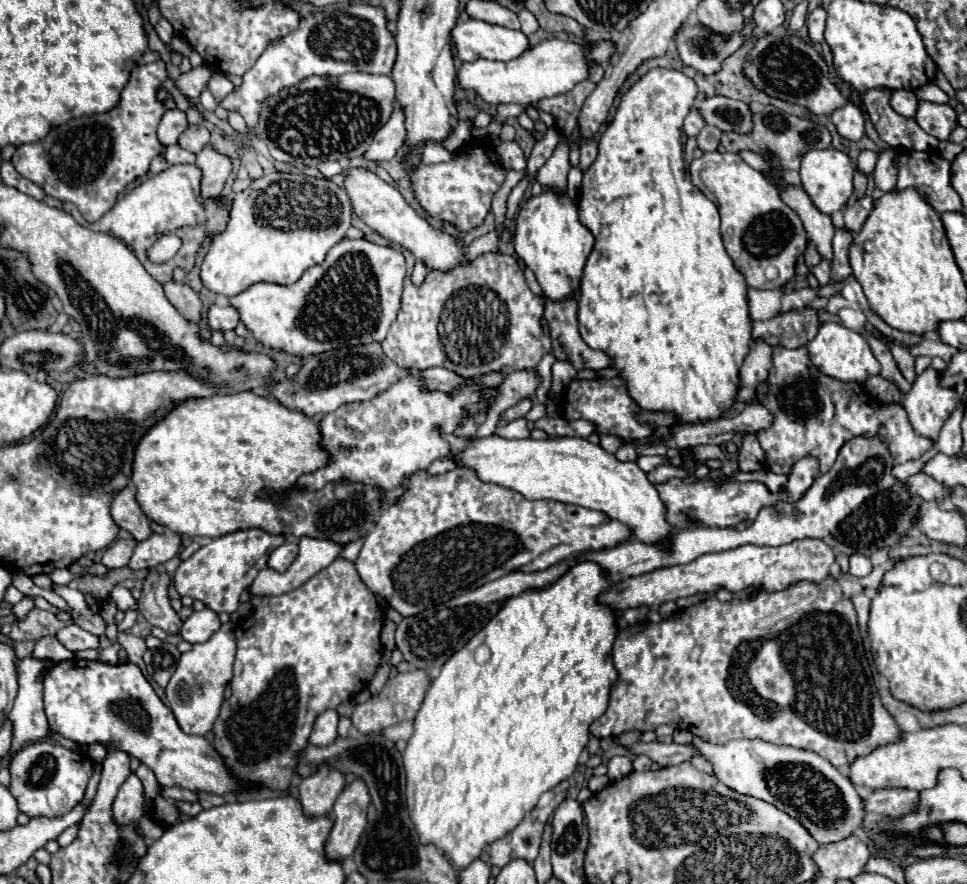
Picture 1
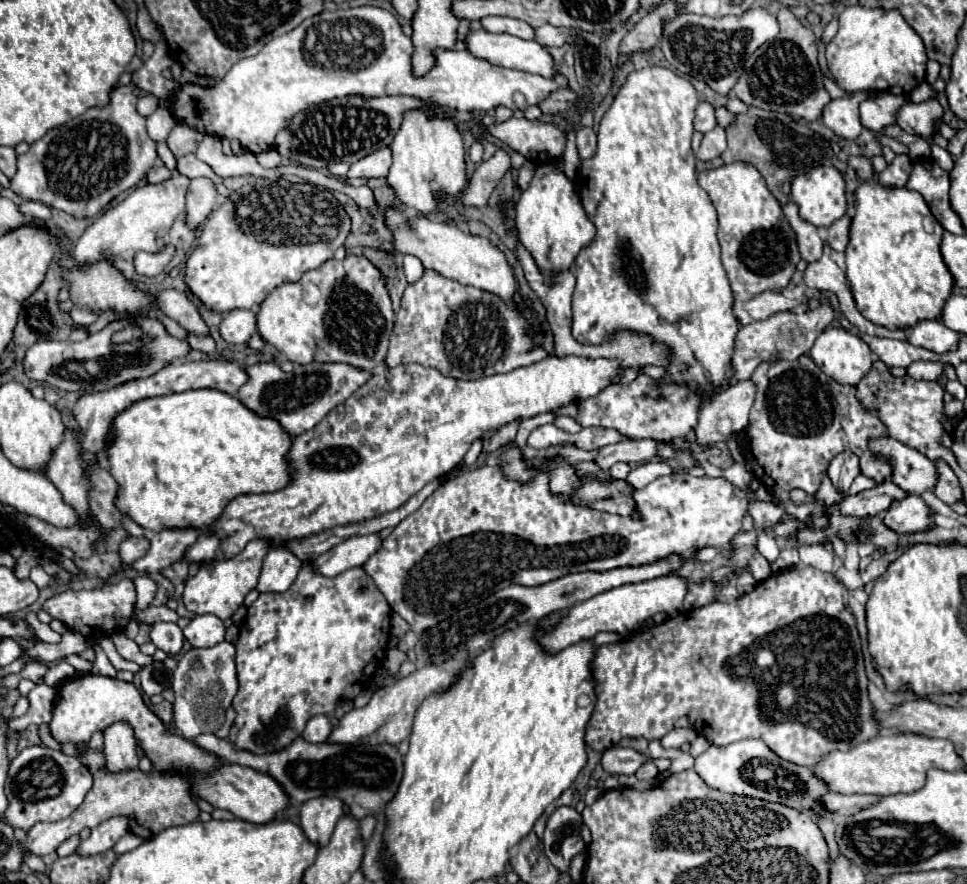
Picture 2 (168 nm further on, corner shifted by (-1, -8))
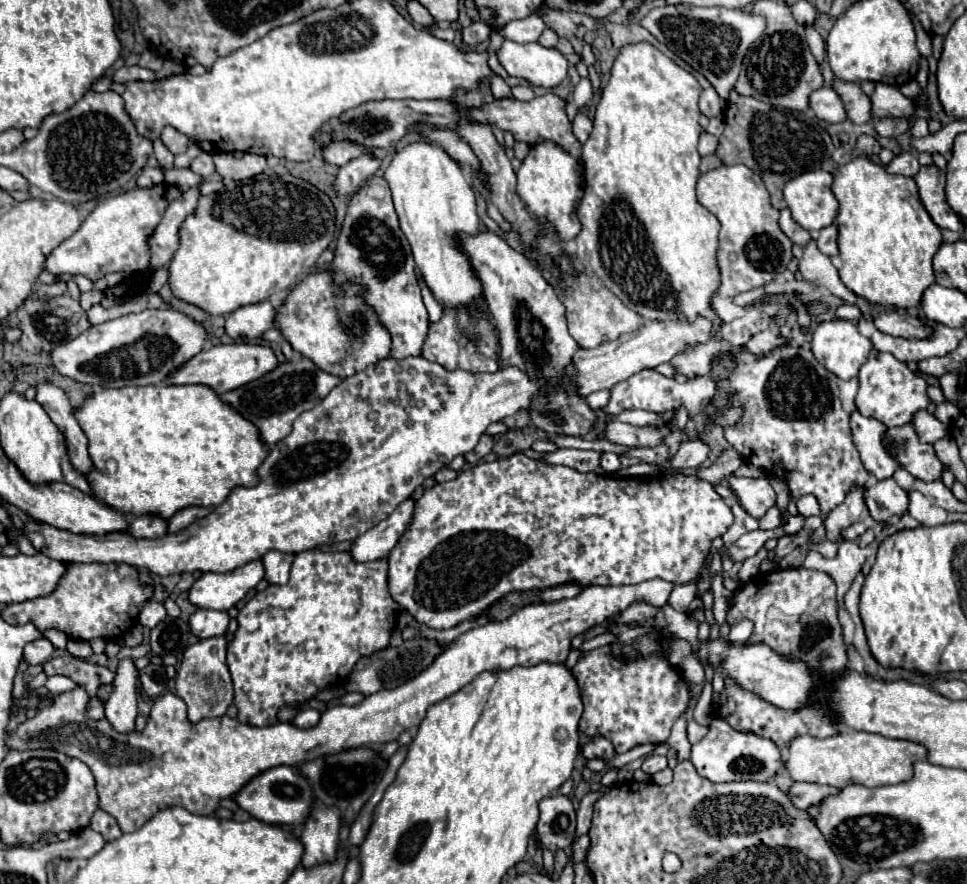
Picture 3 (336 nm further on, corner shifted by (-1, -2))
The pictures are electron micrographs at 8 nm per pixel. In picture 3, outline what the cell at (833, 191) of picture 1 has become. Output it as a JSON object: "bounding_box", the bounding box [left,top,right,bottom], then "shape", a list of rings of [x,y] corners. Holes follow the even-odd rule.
{"bounding_box":[785,169,839,231],"shape":[[[819,169],[805,171],[785,185],[785,203],[803,229],[819,231],[835,221],[839,203],[831,193],[831,183],[831,173]]]}

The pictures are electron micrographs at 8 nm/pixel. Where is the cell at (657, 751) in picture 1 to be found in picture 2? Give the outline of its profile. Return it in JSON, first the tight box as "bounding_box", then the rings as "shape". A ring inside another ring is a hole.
{"bounding_box":[601,747,651,775],"shape":[[[611,747],[603,753],[601,765],[611,775],[633,775],[647,761],[651,761],[651,757],[645,753],[639,753],[635,749]]]}

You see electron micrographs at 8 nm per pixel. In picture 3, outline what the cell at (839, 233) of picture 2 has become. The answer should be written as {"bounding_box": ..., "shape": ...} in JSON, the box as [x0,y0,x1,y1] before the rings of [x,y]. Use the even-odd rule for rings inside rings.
{"bounding_box":[817,225,839,257],"shape":[[[829,225],[829,227],[825,227],[825,229],[819,231],[817,249],[821,253],[825,253],[827,257],[833,257],[833,255],[839,253],[839,249],[837,249],[837,227],[835,225]]]}

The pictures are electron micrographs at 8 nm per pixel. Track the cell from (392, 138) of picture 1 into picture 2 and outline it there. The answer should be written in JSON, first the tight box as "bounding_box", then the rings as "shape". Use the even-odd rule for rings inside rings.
{"bounding_box":[347,147,393,179],"shape":[[[383,147],[375,153],[359,159],[357,163],[353,163],[347,177],[351,177],[351,179],[355,179],[355,177],[385,177],[389,173],[391,163],[393,163],[391,147]]]}

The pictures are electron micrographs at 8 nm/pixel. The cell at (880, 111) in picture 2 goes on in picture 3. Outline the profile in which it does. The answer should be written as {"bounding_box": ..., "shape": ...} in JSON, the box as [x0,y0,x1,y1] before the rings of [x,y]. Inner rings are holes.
{"bounding_box":[833,77,871,123],"shape":[[[835,77],[833,89],[845,105],[847,119],[851,119],[853,123],[869,123],[871,121],[871,99],[861,91],[861,85],[841,81],[839,77]]]}

